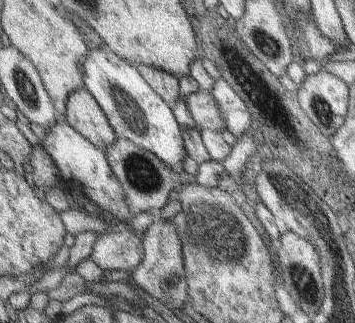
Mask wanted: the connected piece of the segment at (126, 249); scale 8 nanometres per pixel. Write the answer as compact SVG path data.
M131 230L98 233L89 259L110 272L136 271L144 261L142 238Z

